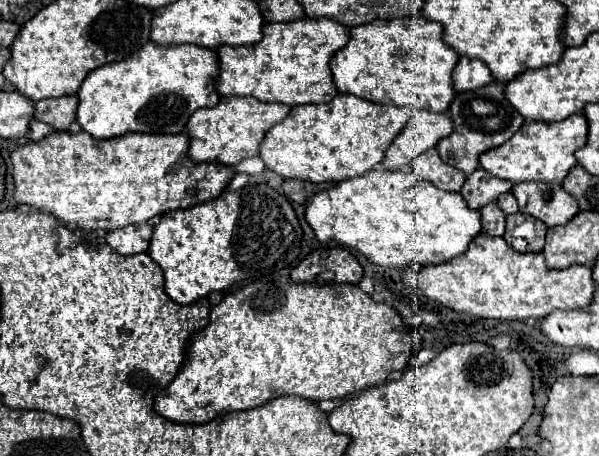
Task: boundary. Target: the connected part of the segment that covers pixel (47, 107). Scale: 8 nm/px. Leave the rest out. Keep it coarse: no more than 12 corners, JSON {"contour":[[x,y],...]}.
{"contour":[[76,96],[36,102],[34,118],[64,132],[74,122]]}

